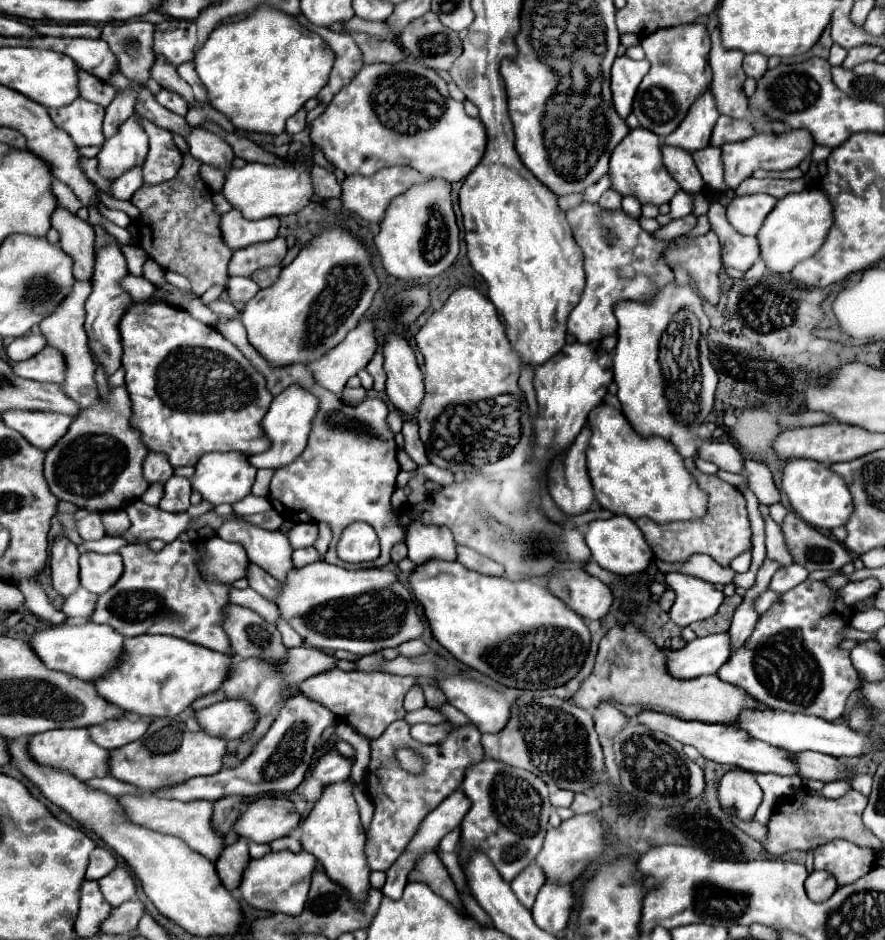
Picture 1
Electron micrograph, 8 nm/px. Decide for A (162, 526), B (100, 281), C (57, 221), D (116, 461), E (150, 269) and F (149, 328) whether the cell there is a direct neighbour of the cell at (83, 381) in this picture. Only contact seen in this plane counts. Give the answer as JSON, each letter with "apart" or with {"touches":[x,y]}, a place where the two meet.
{"A":"apart","B":{"touches":[84,329]},"C":{"touches":[82,279]},"D":{"touches":[92,405]},"E":"apart","F":"apart"}

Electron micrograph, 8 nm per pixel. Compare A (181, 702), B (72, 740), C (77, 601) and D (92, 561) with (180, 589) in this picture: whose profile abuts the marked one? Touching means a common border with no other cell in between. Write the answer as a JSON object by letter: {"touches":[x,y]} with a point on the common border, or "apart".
{"A":{"touches":[183,639]},"B":"apart","C":{"touches":[94,607]},"D":{"touches":[118,577]}}

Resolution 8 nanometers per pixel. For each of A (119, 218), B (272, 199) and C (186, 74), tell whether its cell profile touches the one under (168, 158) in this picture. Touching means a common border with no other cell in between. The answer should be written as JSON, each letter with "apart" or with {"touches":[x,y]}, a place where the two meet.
{"A":"apart","B":"apart","C":"apart"}

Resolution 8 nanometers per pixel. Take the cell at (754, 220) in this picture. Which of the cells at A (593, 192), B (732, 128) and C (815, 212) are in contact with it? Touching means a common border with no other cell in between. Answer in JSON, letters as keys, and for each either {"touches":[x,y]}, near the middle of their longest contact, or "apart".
{"A":"apart","B":"apart","C":{"touches":[767,216]}}

